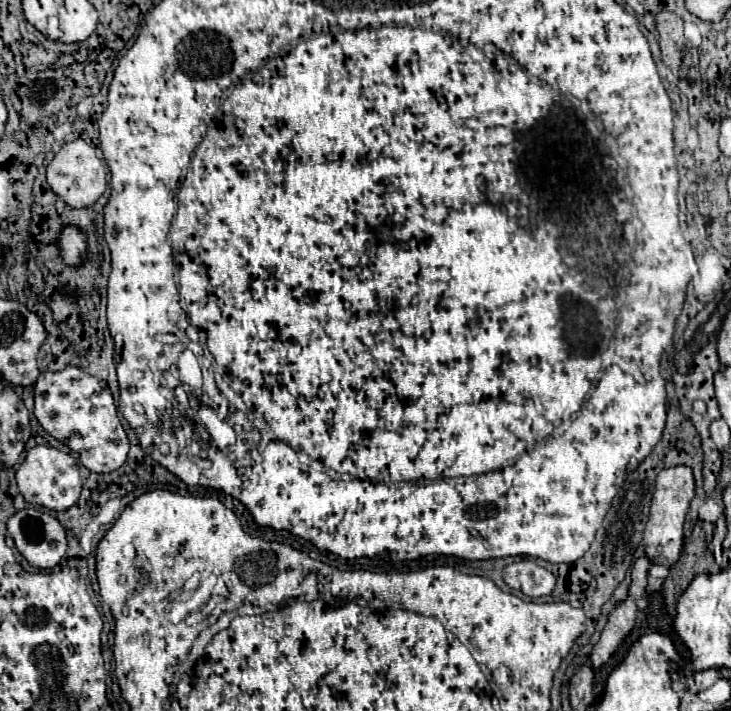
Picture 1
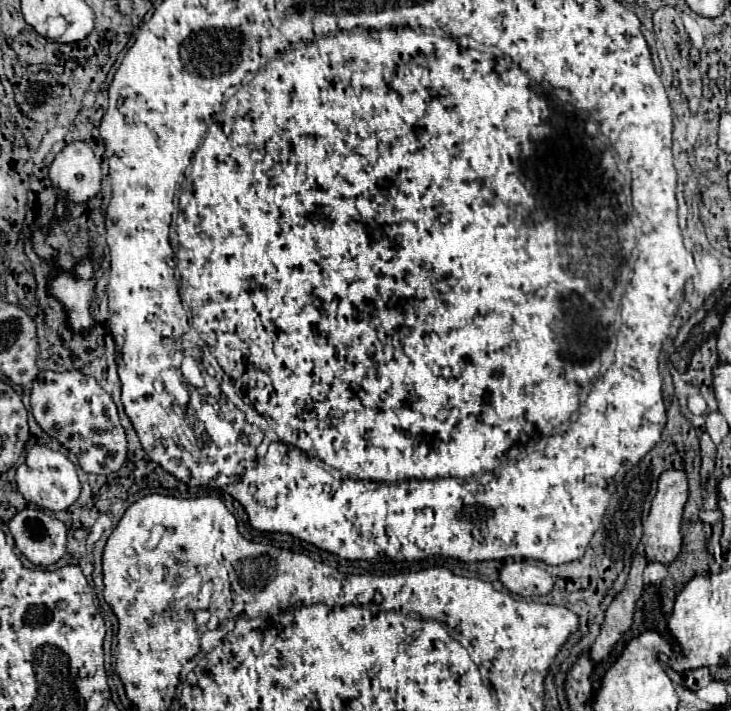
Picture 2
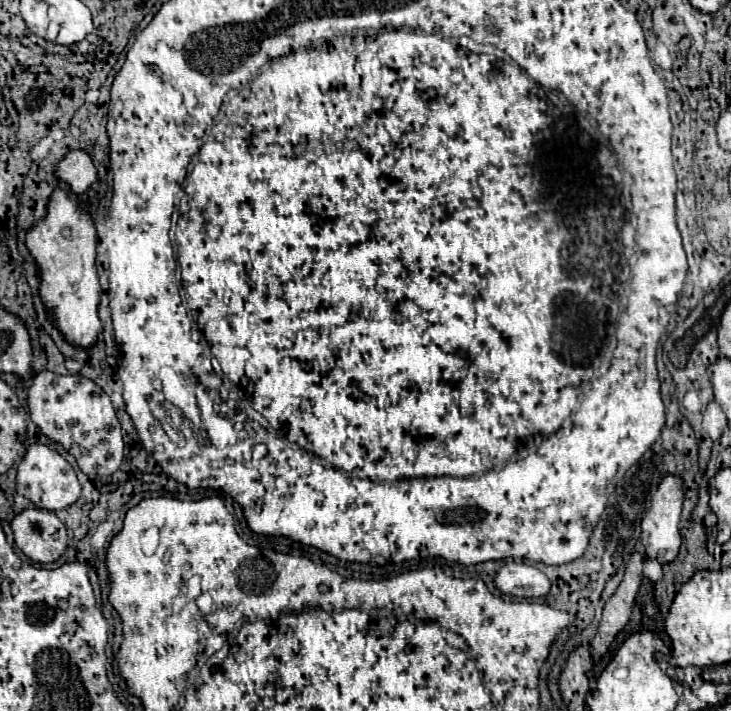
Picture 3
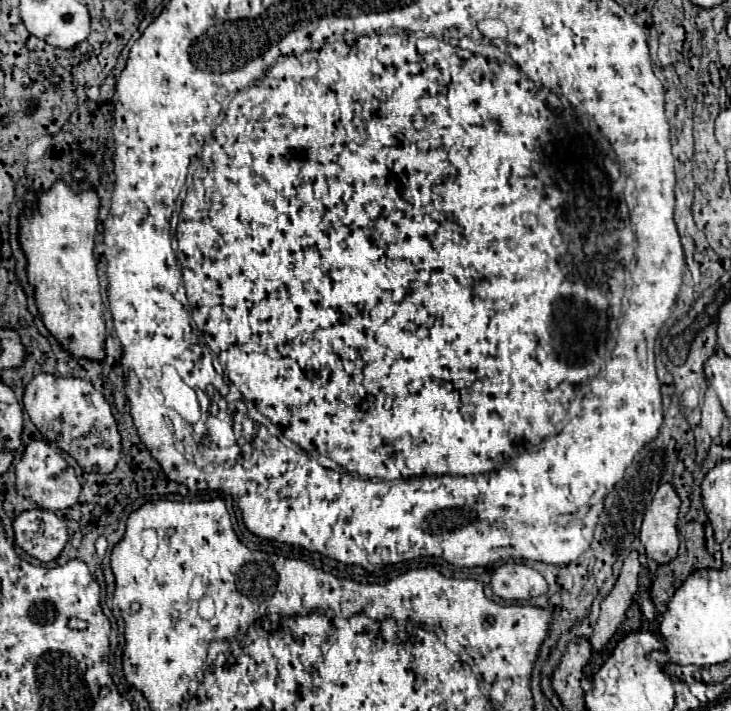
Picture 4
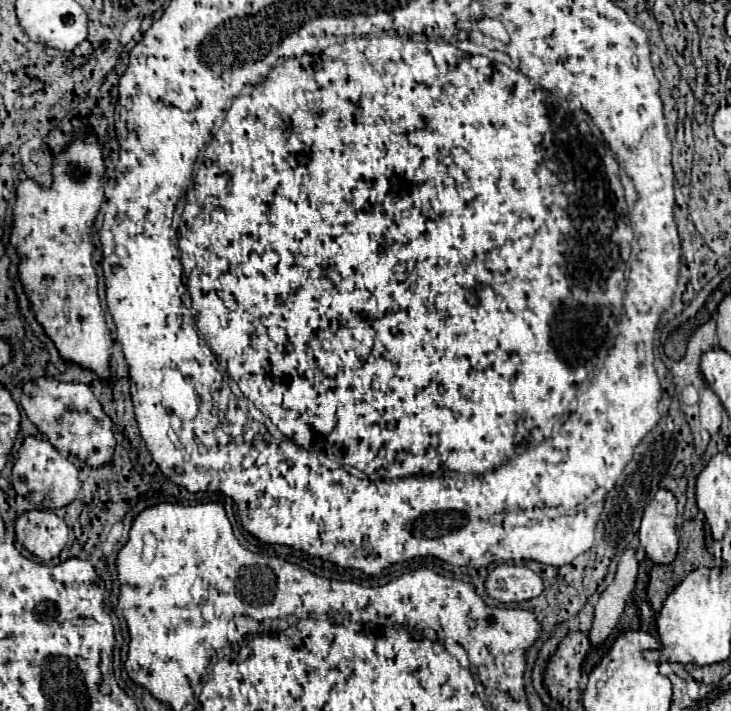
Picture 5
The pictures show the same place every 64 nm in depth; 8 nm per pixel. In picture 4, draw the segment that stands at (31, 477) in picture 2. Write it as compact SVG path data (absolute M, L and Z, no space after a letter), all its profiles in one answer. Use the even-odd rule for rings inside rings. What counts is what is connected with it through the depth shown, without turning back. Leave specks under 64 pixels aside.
M32 440L26 450L22 460L16 466L16 490L20 496L26 496L28 500L36 502L44 510L64 510L70 508L78 502L80 496L80 482L76 478L76 472L68 462L60 456L56 448L52 448L48 442L38 442Z

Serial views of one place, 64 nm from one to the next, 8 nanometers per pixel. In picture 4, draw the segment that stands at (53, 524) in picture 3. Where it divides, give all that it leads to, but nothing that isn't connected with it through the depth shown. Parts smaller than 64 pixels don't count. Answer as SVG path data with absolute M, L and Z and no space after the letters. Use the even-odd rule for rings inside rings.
M26 510L14 520L16 544L40 562L52 562L68 542L68 530L62 518L50 510Z

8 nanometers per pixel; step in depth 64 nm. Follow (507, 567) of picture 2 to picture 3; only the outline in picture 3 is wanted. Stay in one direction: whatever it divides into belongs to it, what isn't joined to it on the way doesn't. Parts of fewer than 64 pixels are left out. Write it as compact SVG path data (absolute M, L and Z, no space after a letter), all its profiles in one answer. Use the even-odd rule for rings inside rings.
M506 562L496 574L500 592L518 598L538 598L550 592L550 580L538 568L524 562Z

